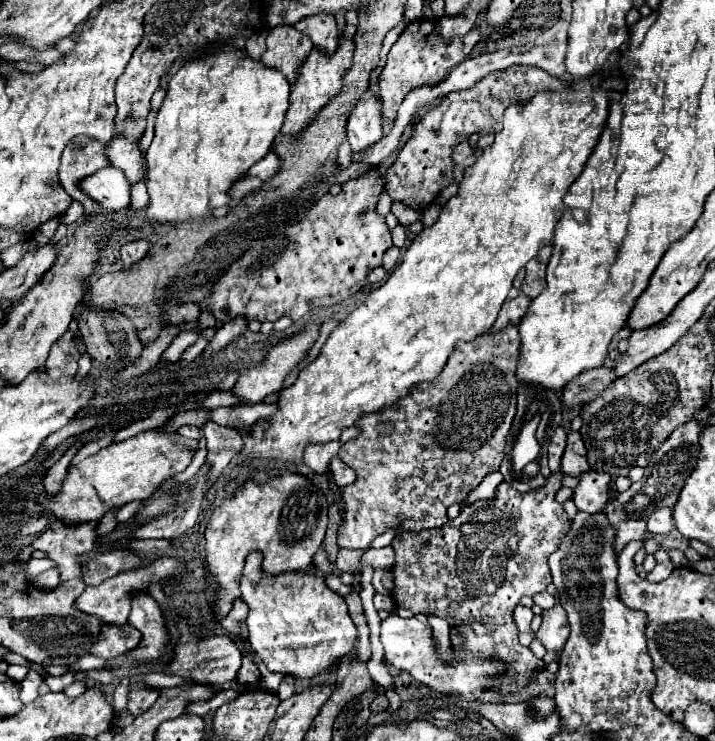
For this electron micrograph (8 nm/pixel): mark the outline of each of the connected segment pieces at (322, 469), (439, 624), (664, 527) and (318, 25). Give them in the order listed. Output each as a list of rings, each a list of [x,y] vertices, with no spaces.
[[[331,441],[331,443],[325,443],[325,445],[309,445],[305,455],[303,455],[303,461],[319,475],[325,475],[327,469],[329,469],[329,459],[339,451],[341,443],[339,441]]]
[[[427,615],[427,621],[435,631],[435,641],[439,643],[439,655],[443,655],[443,659],[451,659],[453,653],[449,649],[449,623],[435,615]]]
[[[655,509],[647,517],[647,529],[657,535],[665,535],[673,529],[673,513],[671,509]]]
[[[319,13],[319,15],[309,15],[301,19],[295,25],[297,31],[303,31],[305,35],[311,35],[313,45],[321,47],[327,55],[335,53],[337,41],[339,41],[339,29],[335,23],[335,17],[331,13]]]

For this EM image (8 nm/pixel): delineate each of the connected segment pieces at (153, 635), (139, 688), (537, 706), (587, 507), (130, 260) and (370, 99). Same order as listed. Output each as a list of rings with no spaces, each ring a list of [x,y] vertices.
[[[137,591],[131,597],[131,615],[129,625],[143,633],[141,645],[131,651],[135,659],[157,659],[169,641],[165,617],[157,605],[157,601],[147,591]]]
[[[129,683],[129,695],[127,695],[127,709],[133,715],[141,715],[151,709],[151,705],[157,701],[159,689],[151,687],[147,683]]]
[[[539,695],[539,697],[533,697],[529,701],[529,711],[539,717],[539,719],[545,719],[547,715],[551,715],[555,711],[555,701],[551,697],[545,697],[545,695]]]
[[[589,471],[589,475],[583,475],[583,479],[579,479],[579,485],[573,489],[575,493],[575,505],[579,511],[585,513],[599,513],[605,509],[609,497],[607,497],[607,485],[609,485],[611,477],[603,475],[599,471]]]
[[[137,239],[131,243],[125,243],[121,247],[121,261],[123,267],[131,267],[133,263],[137,263],[139,259],[143,259],[143,255],[147,255],[149,249],[149,241],[147,239]]]
[[[365,91],[347,119],[347,141],[353,151],[363,151],[383,135],[381,103],[373,91]]]

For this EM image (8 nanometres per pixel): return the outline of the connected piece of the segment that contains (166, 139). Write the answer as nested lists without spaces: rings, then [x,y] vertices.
[[[235,47],[215,49],[199,59],[187,61],[169,81],[165,101],[157,115],[157,131],[147,149],[147,189],[151,203],[147,219],[159,223],[183,223],[189,217],[211,215],[211,209],[231,201],[229,187],[259,159],[267,155],[281,129],[289,107],[289,81],[279,69],[265,67]]]

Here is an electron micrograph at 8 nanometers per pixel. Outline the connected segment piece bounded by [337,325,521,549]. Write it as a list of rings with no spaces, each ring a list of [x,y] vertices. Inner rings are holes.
[[[507,325],[499,335],[481,335],[473,341],[463,341],[453,351],[437,379],[417,383],[411,387],[407,397],[399,399],[395,407],[377,411],[373,415],[361,415],[359,423],[355,423],[361,433],[345,443],[339,451],[341,461],[357,473],[357,481],[343,489],[347,511],[343,513],[343,523],[337,533],[339,547],[367,549],[371,547],[371,541],[387,529],[403,533],[443,527],[449,521],[449,505],[463,501],[485,475],[499,471],[505,437],[515,415],[519,387],[515,369],[519,361],[519,347],[521,335],[517,325]]]

